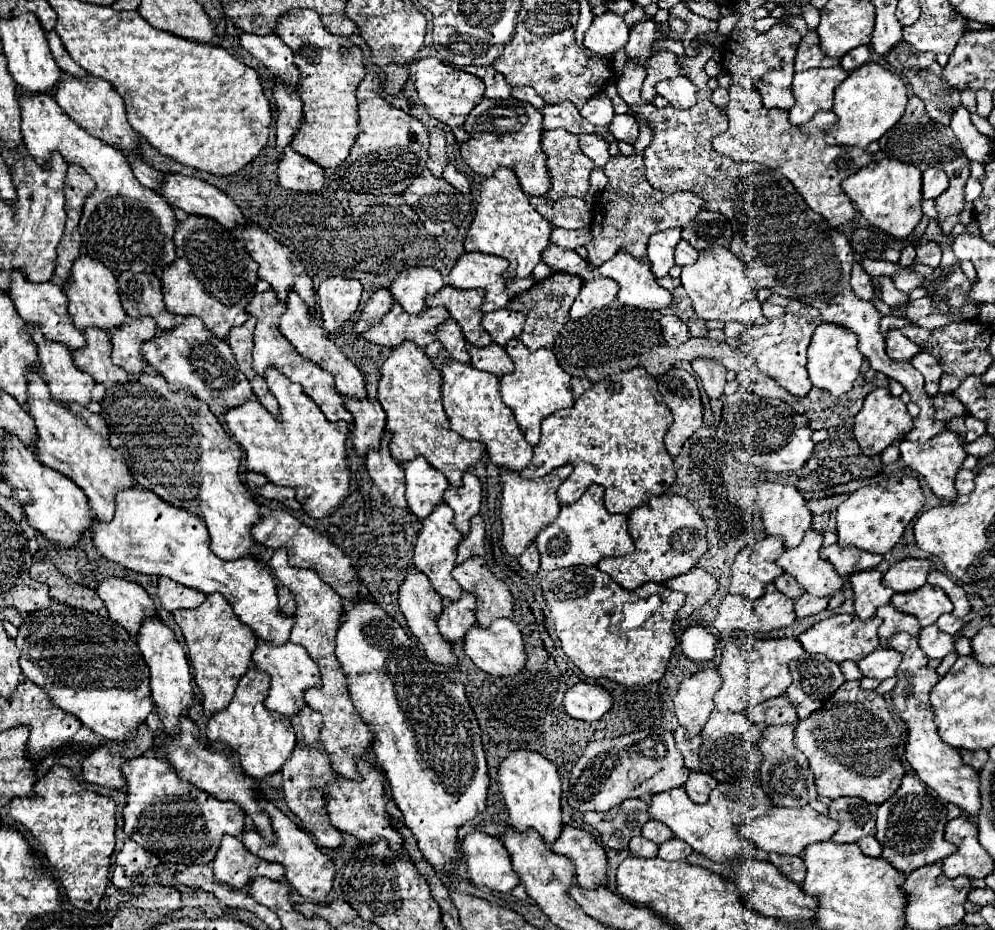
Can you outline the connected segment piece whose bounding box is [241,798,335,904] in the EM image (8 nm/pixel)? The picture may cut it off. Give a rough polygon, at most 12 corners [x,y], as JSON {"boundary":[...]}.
{"boundary":[[267,800],[277,836],[265,844],[257,830],[245,848],[285,866],[289,884],[313,904],[325,904],[335,866],[313,838]]}

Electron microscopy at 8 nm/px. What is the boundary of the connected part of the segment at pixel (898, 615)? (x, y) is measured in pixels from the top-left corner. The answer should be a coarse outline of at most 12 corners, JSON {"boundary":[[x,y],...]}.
{"boundary":[[891,604],[877,612],[883,618],[879,628],[881,646],[897,632],[917,634],[921,630],[915,616],[899,612]]}

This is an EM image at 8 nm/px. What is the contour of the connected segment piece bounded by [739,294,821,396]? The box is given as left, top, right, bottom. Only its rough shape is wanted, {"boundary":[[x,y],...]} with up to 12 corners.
{"boundary":[[773,294],[741,350],[793,396],[807,396],[815,308]]}

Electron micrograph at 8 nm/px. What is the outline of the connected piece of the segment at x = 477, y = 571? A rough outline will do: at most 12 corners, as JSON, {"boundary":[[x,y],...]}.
{"boundary":[[485,558],[455,566],[453,578],[477,598],[477,624],[513,614],[513,596]]}

